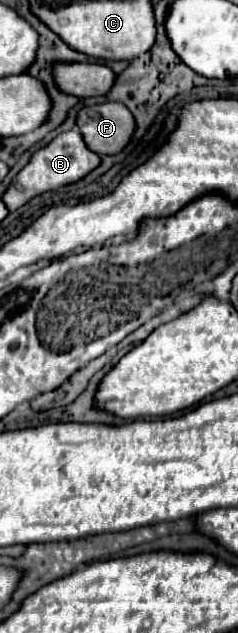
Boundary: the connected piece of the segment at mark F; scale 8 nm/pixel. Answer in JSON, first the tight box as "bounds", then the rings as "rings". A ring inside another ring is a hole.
{"bounds":[78,103,136,155],"rings":[[[122,103],[86,105],[78,113],[78,127],[86,145],[98,155],[120,153],[136,131],[136,119]]]}

